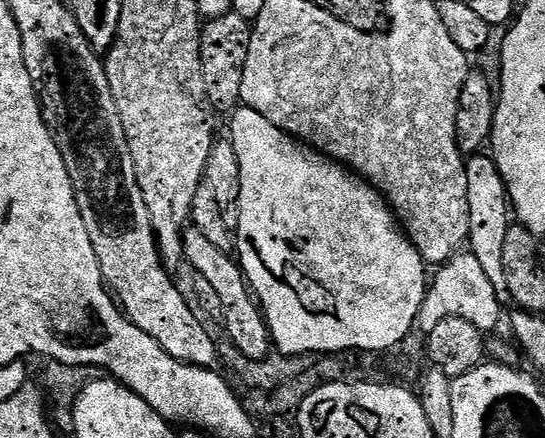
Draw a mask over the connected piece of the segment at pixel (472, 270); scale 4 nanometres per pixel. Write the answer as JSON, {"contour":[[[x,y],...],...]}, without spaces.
{"contour":[[[461,252],[451,261],[439,267],[440,272],[427,287],[423,306],[417,318],[417,329],[428,335],[441,320],[450,318],[468,320],[480,329],[481,333],[489,333],[500,322],[502,303],[484,269],[471,252]]]}

